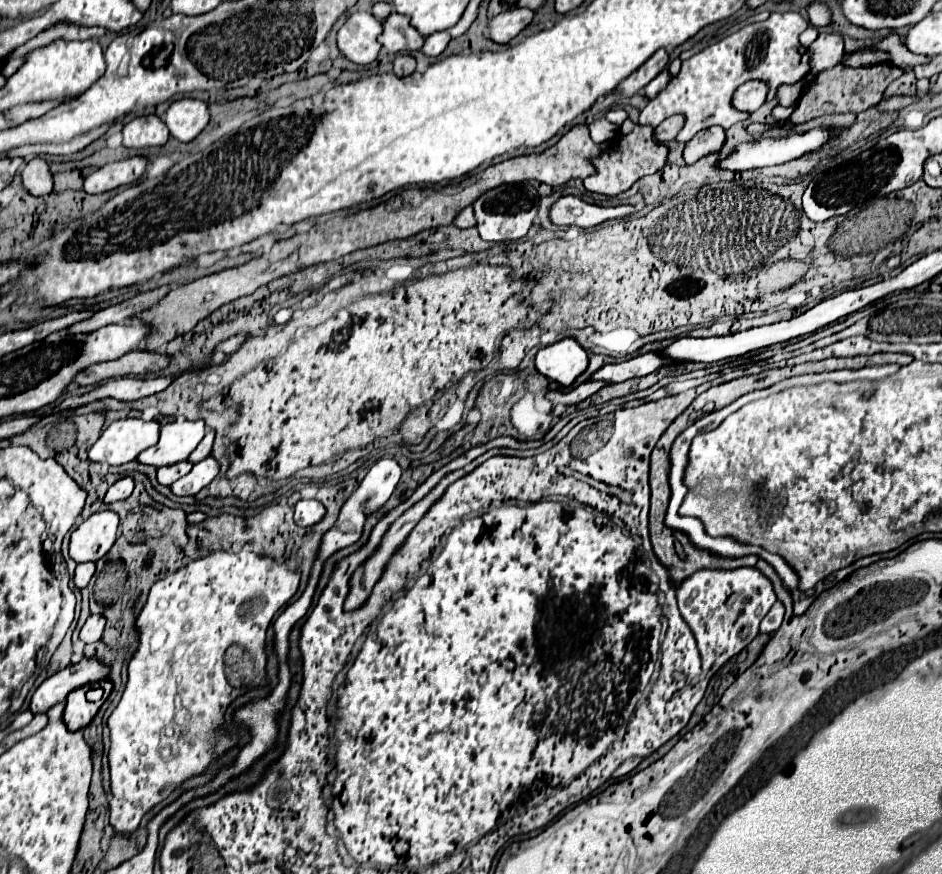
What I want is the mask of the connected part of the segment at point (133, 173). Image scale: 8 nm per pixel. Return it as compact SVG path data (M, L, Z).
M131 156L127 160L109 162L85 178L83 190L89 194L101 194L119 186L129 186L141 178L141 174L147 170L147 164L149 160L145 156Z

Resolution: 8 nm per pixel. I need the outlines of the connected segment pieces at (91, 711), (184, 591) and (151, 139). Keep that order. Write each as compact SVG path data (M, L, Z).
M81 686L79 690L73 690L67 696L63 720L65 720L67 730L71 730L71 732L85 728L93 720L93 716L97 714L97 710L101 708L101 702L89 702L85 698L87 690L89 690L89 686Z
M213 552L153 584L149 600L136 618L135 626L141 632L141 646L128 664L127 688L107 720L111 730L109 822L117 832L135 832L145 812L167 798L183 780L193 774L201 774L215 756L237 742L235 736L217 736L215 728L221 724L227 706L239 694L263 684L265 632L275 612L297 592L300 576L299 570L291 570L253 552Z
M137 116L123 126L123 146L125 148L147 148L163 146L169 138L167 124L155 116Z

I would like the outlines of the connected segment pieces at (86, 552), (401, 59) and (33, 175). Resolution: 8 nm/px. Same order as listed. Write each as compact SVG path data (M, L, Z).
M113 510L91 514L71 532L69 556L75 562L97 562L103 558L117 538L119 516Z
M397 56L393 60L395 64L395 74L401 74L401 76L407 76L415 70L415 58L413 56Z
M35 156L31 158L25 168L21 170L21 180L23 186L33 194L33 196L43 196L53 190L53 178L49 172L49 166L43 158Z

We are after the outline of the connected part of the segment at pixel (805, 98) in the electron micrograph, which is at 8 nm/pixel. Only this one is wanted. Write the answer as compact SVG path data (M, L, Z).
M881 62L881 64L873 64L873 66L859 66L859 68L837 64L829 70L823 70L815 76L815 80L807 86L807 90L797 100L797 106L795 106L793 114L789 116L789 124L797 126L807 120L813 120L817 116L825 116L825 114L847 114L847 112L859 114L859 112L875 106L877 102L881 102L885 88L893 80L897 80L901 74L905 74L905 70L893 66L891 62Z

